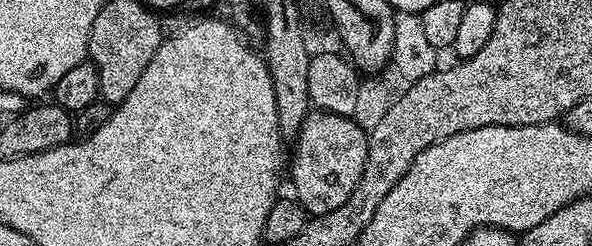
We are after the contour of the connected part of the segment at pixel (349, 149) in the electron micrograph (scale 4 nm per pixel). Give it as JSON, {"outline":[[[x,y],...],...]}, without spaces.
{"outline":[[[313,110],[300,126],[300,132],[295,137],[292,151],[292,187],[297,203],[304,206],[309,216],[330,213],[338,209],[354,193],[354,185],[358,185],[358,177],[362,177],[362,169],[366,165],[368,152],[368,131],[356,124],[355,118],[347,115],[335,115],[329,111]]]}

